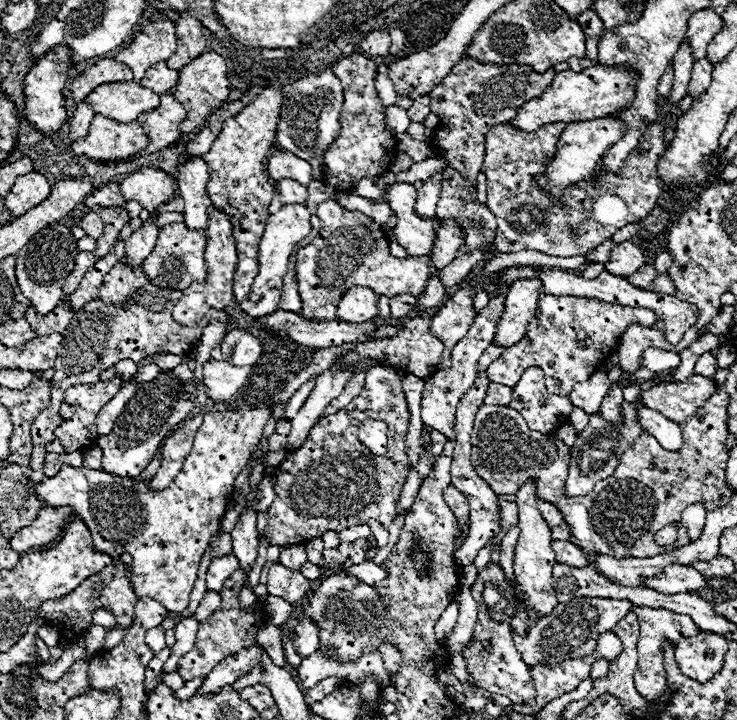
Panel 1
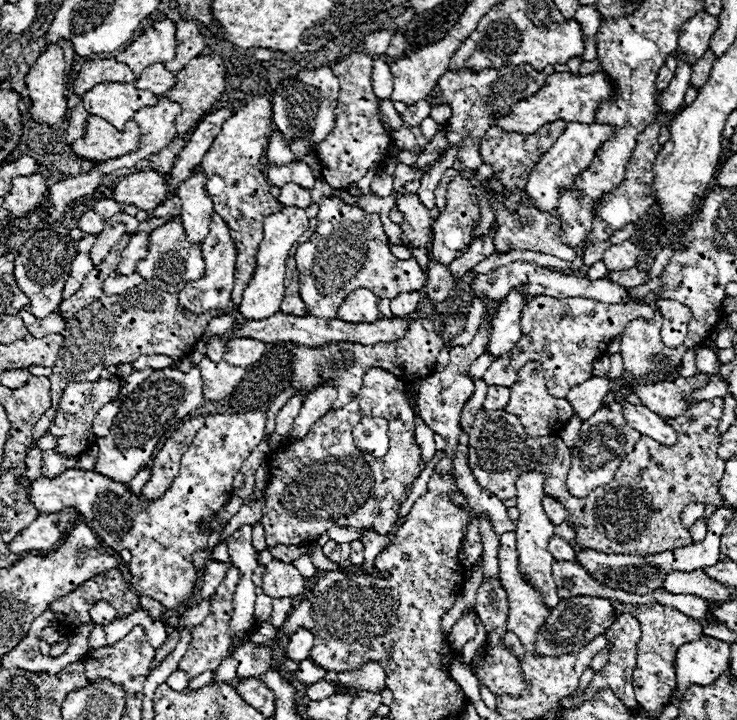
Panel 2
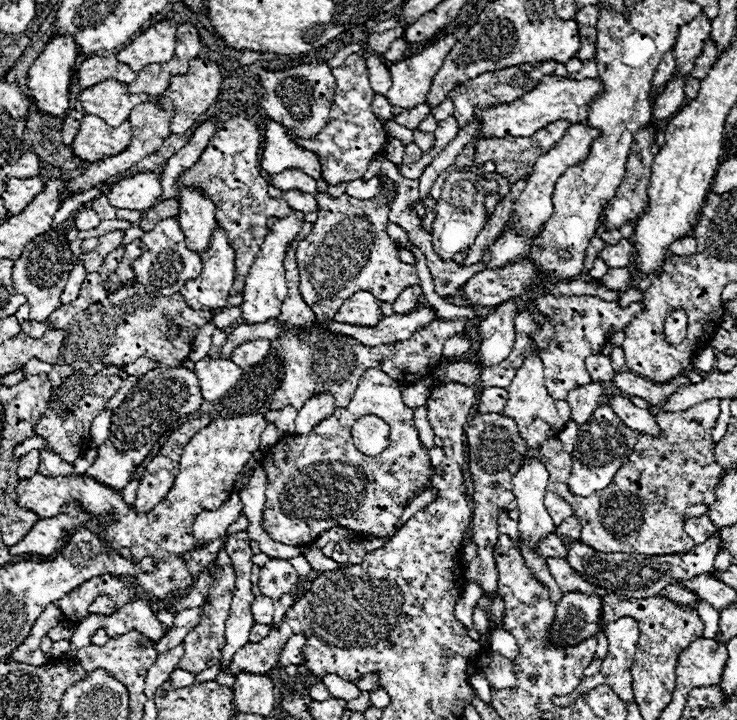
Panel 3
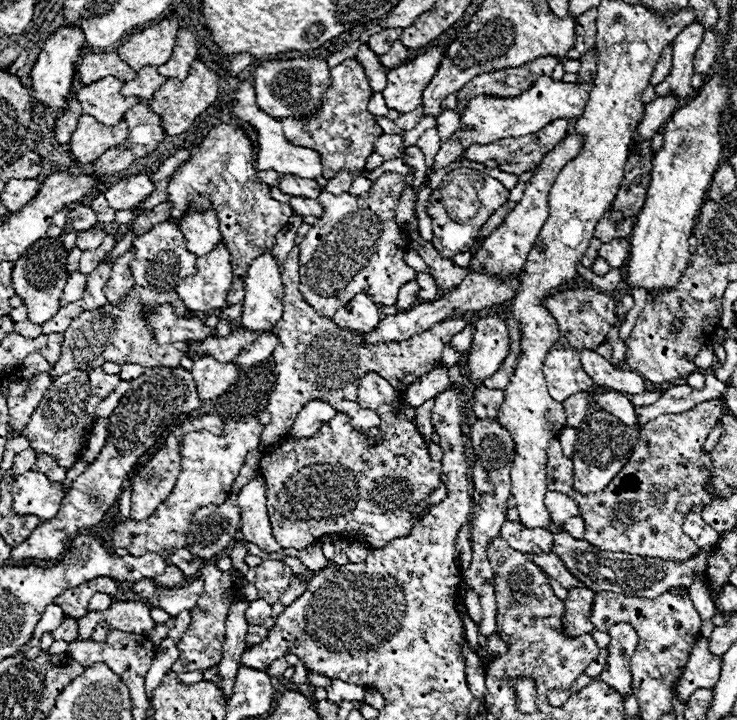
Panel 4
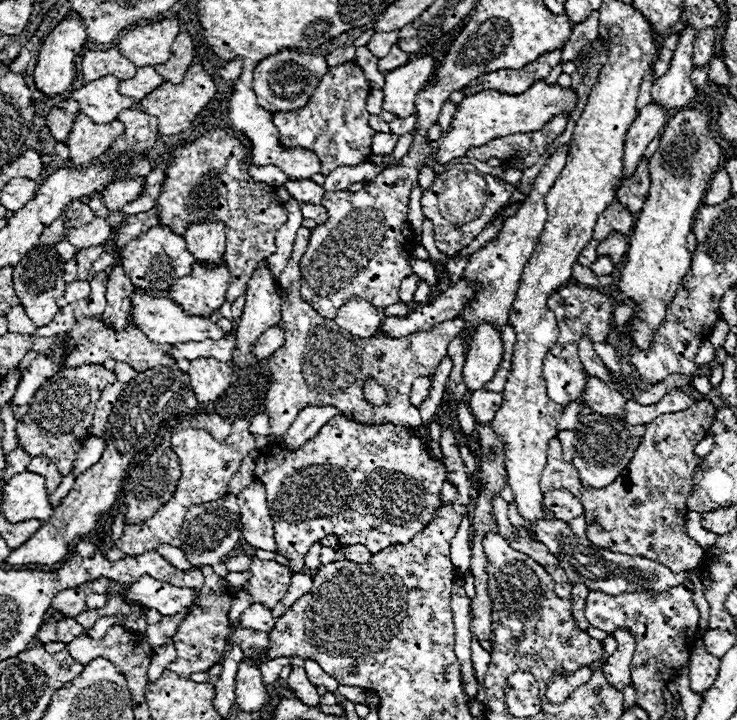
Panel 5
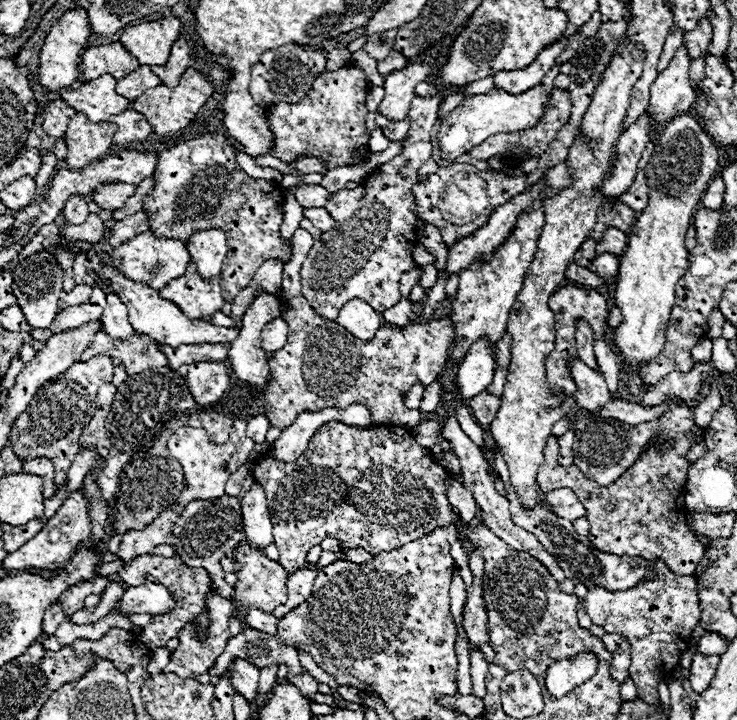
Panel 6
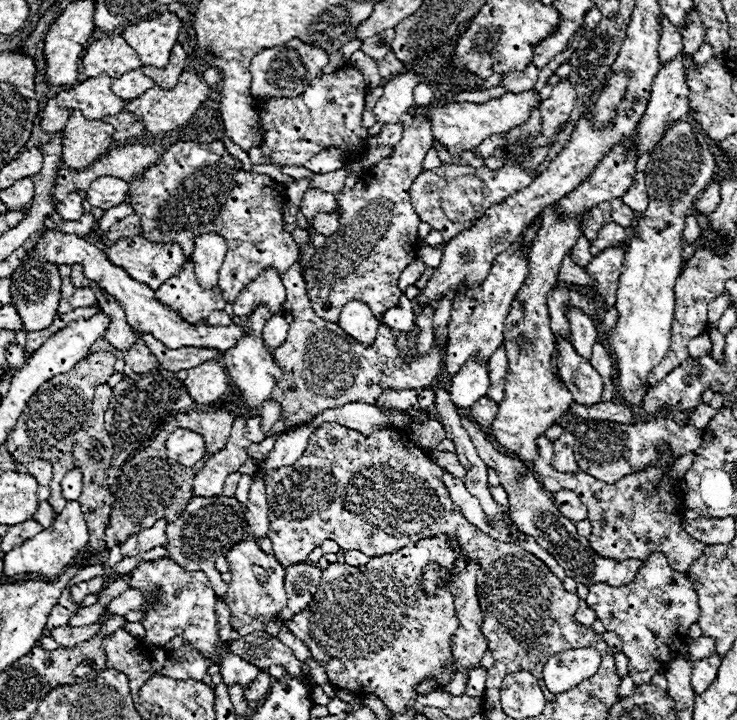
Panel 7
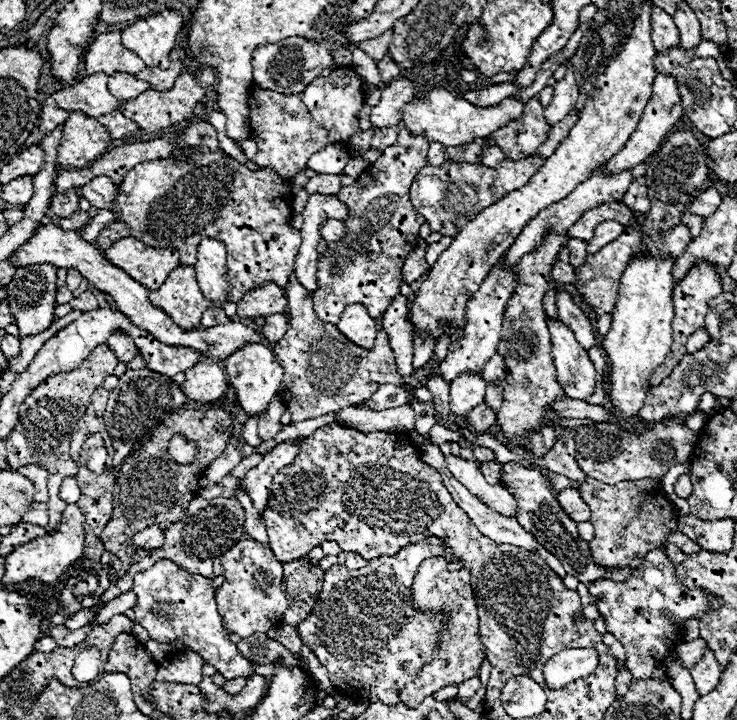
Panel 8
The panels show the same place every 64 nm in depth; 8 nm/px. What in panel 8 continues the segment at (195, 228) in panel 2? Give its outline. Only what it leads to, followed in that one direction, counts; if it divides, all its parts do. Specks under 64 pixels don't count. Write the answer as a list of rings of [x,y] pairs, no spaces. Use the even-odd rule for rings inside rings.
[[[206,238],[198,246],[196,256],[196,280],[210,302],[228,302],[228,280],[226,280],[226,246],[218,240]]]

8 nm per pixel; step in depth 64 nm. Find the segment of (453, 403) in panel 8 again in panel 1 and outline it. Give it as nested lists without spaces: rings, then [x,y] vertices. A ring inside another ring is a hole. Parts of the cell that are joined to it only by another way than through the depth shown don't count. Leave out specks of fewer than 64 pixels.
[[[518,280],[514,288],[506,294],[504,312],[498,320],[494,344],[502,348],[510,348],[526,336],[526,324],[534,316],[538,304],[538,280]]]

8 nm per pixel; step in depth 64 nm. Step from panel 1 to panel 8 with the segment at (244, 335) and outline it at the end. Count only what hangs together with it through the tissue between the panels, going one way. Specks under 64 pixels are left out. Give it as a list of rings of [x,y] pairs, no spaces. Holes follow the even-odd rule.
[[[270,314],[270,316],[266,316],[266,324],[260,328],[262,336],[268,342],[272,342],[272,344],[276,344],[286,334],[286,330],[288,330],[288,322],[286,322],[286,318],[282,314]]]

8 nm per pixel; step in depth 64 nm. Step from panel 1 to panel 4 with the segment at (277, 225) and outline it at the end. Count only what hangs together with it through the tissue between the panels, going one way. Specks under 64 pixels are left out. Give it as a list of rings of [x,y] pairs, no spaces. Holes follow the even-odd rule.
[[[270,252],[258,256],[248,268],[244,290],[246,296],[240,326],[252,332],[272,330],[282,318],[284,288],[280,282],[280,268]]]

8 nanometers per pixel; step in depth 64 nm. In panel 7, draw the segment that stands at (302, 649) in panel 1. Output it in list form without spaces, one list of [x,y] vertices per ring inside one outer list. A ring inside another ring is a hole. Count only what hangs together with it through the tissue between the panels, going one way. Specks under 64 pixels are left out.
[[[260,672],[260,674],[258,674],[258,680],[254,680],[254,682],[250,684],[250,688],[248,688],[248,686],[244,688],[244,700],[246,700],[246,702],[258,702],[258,700],[262,700],[262,698],[268,694],[270,684],[272,684],[270,674]]]

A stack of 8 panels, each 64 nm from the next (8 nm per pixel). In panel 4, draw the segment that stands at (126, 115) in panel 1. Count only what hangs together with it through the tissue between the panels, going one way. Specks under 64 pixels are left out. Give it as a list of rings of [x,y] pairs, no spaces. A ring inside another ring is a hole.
[[[106,76],[96,84],[82,86],[76,94],[76,100],[80,102],[84,114],[94,116],[104,126],[114,126],[122,120],[126,110],[140,102],[136,96],[122,96],[120,88],[122,82],[118,78]]]

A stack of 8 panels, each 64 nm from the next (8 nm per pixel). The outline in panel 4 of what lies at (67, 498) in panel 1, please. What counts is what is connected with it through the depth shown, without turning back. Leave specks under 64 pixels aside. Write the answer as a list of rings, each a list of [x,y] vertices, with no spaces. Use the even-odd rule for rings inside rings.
[[[246,416],[224,426],[224,436],[214,436],[206,430],[188,432],[182,436],[182,472],[174,486],[174,492],[158,506],[158,510],[146,520],[124,520],[110,530],[114,548],[126,548],[132,556],[142,556],[146,552],[158,552],[164,560],[170,548],[186,548],[186,530],[190,516],[208,504],[222,504],[230,490],[236,474],[240,472],[246,454],[260,444],[262,426],[258,418]],[[26,472],[14,478],[12,488],[12,510],[14,514],[34,514],[40,520],[50,520],[58,514],[58,506],[66,492],[62,484],[50,484],[44,474]],[[166,568],[166,572],[160,578],[154,578],[154,584],[168,584],[168,588],[174,588],[174,584],[182,584],[186,580],[186,576],[176,568]]]

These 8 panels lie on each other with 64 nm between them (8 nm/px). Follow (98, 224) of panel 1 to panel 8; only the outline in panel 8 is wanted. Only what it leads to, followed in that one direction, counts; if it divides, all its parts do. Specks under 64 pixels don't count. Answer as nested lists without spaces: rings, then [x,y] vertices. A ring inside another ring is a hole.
[[[74,188],[66,190],[64,194],[54,194],[50,202],[50,212],[54,212],[60,218],[66,218],[74,212],[78,212],[78,192]]]

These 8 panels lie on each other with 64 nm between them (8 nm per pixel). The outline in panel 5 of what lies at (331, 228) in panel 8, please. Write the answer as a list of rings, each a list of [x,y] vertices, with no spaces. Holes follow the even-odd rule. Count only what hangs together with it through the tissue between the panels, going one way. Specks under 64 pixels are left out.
[[[302,204],[302,214],[304,214],[304,218],[314,220],[316,224],[324,224],[328,220],[326,208],[318,206],[318,204]]]

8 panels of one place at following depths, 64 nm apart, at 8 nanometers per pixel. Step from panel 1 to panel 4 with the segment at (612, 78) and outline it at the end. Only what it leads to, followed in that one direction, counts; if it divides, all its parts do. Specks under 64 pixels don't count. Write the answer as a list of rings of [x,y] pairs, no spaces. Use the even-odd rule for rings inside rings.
[[[542,76],[528,92],[522,92],[522,96],[516,98],[494,98],[494,96],[476,96],[466,104],[464,114],[460,116],[460,128],[440,144],[440,152],[434,156],[434,170],[446,168],[450,162],[458,160],[462,152],[472,144],[488,144],[494,140],[502,140],[508,136],[526,136],[542,130],[546,124],[558,120],[558,118],[580,118],[584,112],[584,106],[588,102],[588,94],[594,84],[564,84],[558,80],[552,80],[548,76]]]

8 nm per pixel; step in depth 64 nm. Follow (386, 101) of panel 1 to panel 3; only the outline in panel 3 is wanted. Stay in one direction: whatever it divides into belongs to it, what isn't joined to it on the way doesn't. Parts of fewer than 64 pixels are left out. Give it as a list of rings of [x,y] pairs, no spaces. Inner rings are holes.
[[[362,50],[362,56],[366,60],[366,68],[370,72],[370,86],[374,88],[376,94],[382,94],[392,86],[390,84],[390,74],[388,74],[388,66],[380,60],[380,56],[376,56],[374,52]]]

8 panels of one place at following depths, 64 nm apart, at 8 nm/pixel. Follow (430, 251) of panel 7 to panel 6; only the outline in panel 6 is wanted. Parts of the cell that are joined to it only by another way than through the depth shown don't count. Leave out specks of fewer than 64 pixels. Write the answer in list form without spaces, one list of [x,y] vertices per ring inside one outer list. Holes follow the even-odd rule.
[[[422,244],[416,246],[414,256],[416,256],[416,264],[422,264],[422,266],[426,266],[426,264],[436,264],[436,256],[432,256]]]

